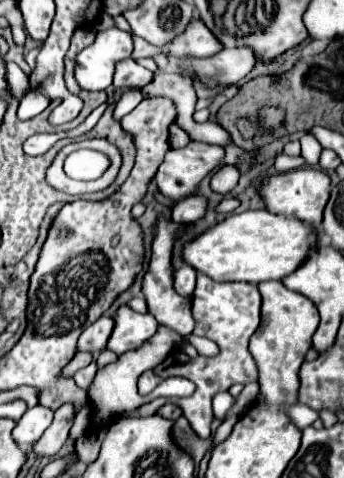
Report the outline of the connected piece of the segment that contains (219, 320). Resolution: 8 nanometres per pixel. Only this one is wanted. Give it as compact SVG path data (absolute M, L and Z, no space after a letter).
M203 274L197 276L197 286L191 296L191 312L195 318L195 332L197 336L209 338L219 346L219 354L215 358L187 358L183 352L173 352L169 358L163 362L163 366L149 370L147 376L147 392L151 392L159 382L163 382L169 376L183 376L191 380L197 388L193 396L173 400L181 410L183 416L189 420L191 428L201 436L209 438L211 436L211 422L213 422L213 410L211 410L211 398L217 392L229 390L233 384L241 382L255 382L257 380L257 364L249 352L249 338L253 332L259 328L261 322L261 296L253 284L243 284L243 282L213 282L211 278L205 278Z

